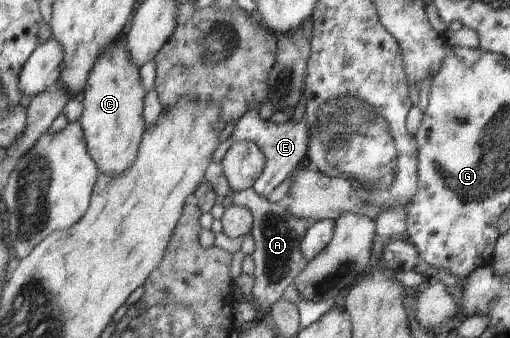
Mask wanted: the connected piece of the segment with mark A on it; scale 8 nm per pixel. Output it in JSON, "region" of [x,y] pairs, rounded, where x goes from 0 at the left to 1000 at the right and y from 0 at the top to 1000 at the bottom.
{"region":[[[412,479],[404,515],[400,515],[400,530],[416,550],[416,562],[424,568],[429,586],[437,589],[451,574],[457,586],[453,604],[473,607],[494,630],[496,669],[490,686],[500,710],[500,737],[492,754],[500,796],[492,893],[498,893],[512,932],[518,932],[520,920],[553,882],[561,852],[575,843],[576,828],[600,781],[586,728],[604,680],[600,651],[573,639],[561,604],[529,601],[524,586],[506,580],[494,553],[478,565],[455,568],[447,533],[439,521],[433,479]]]}

